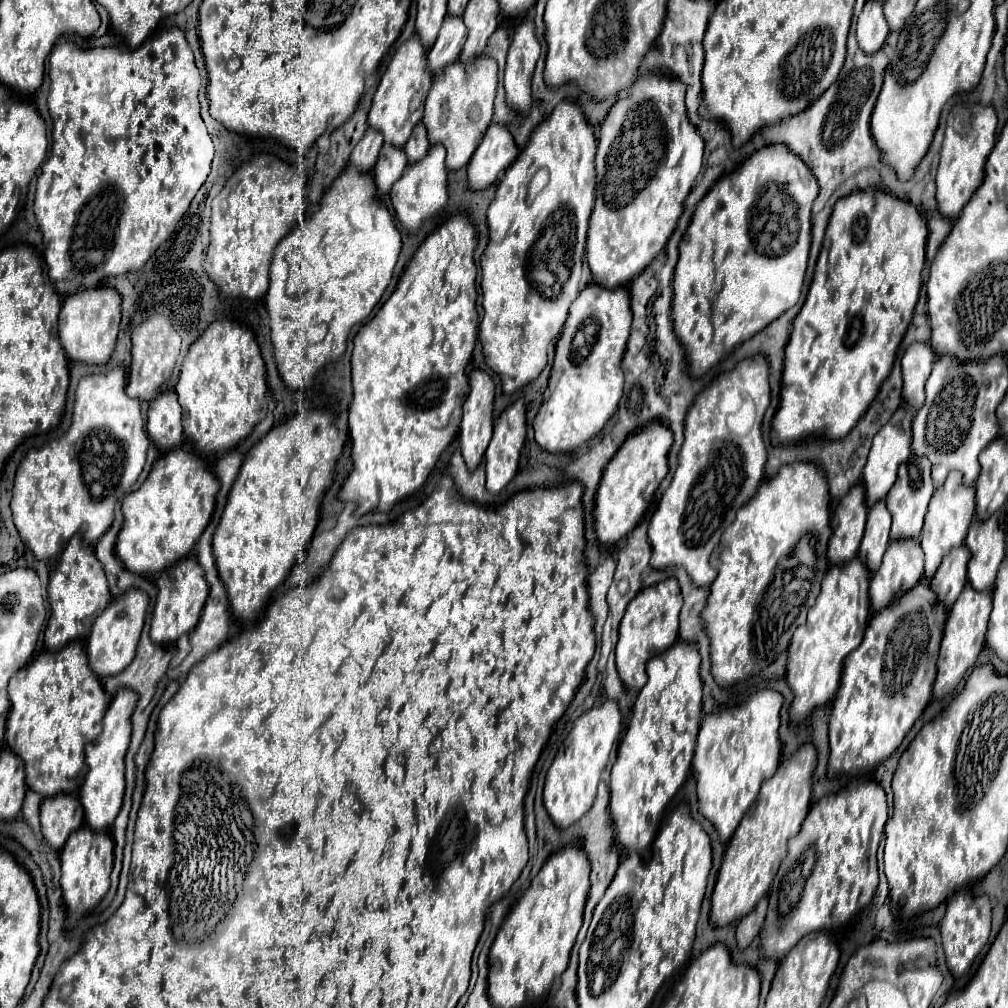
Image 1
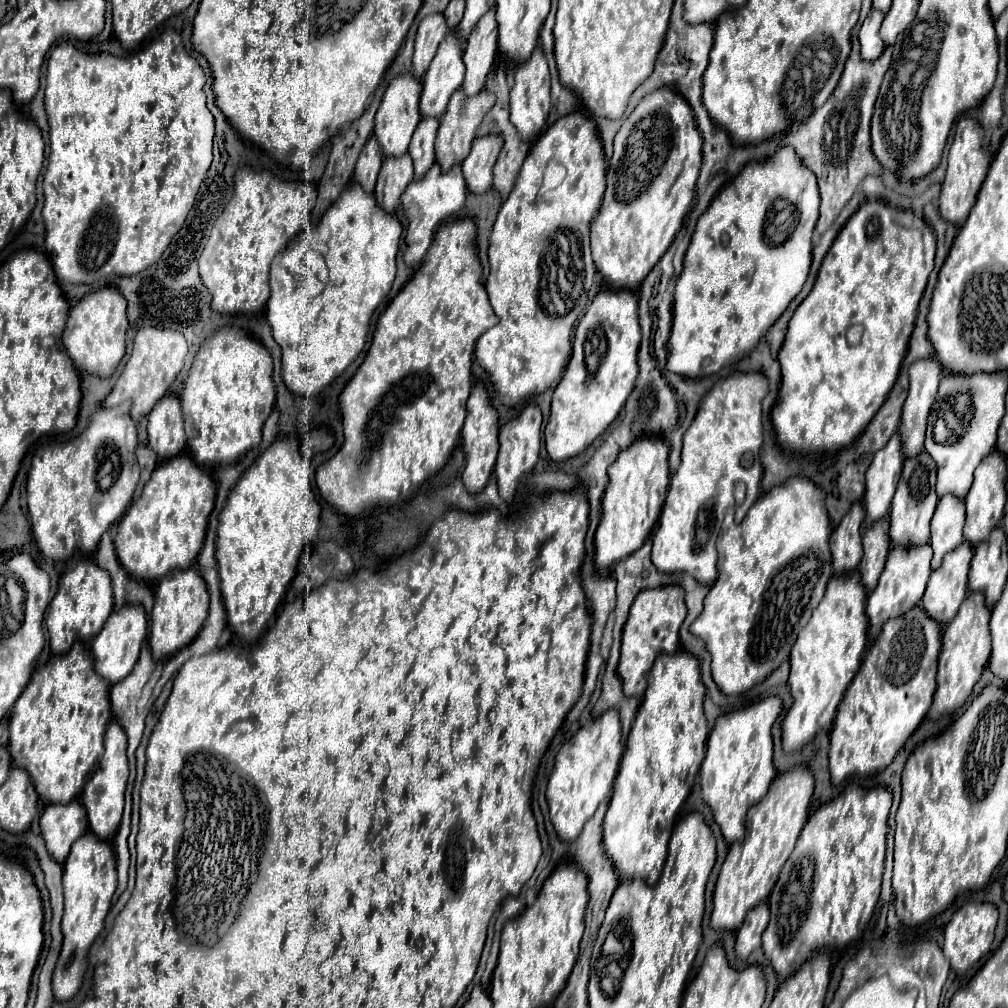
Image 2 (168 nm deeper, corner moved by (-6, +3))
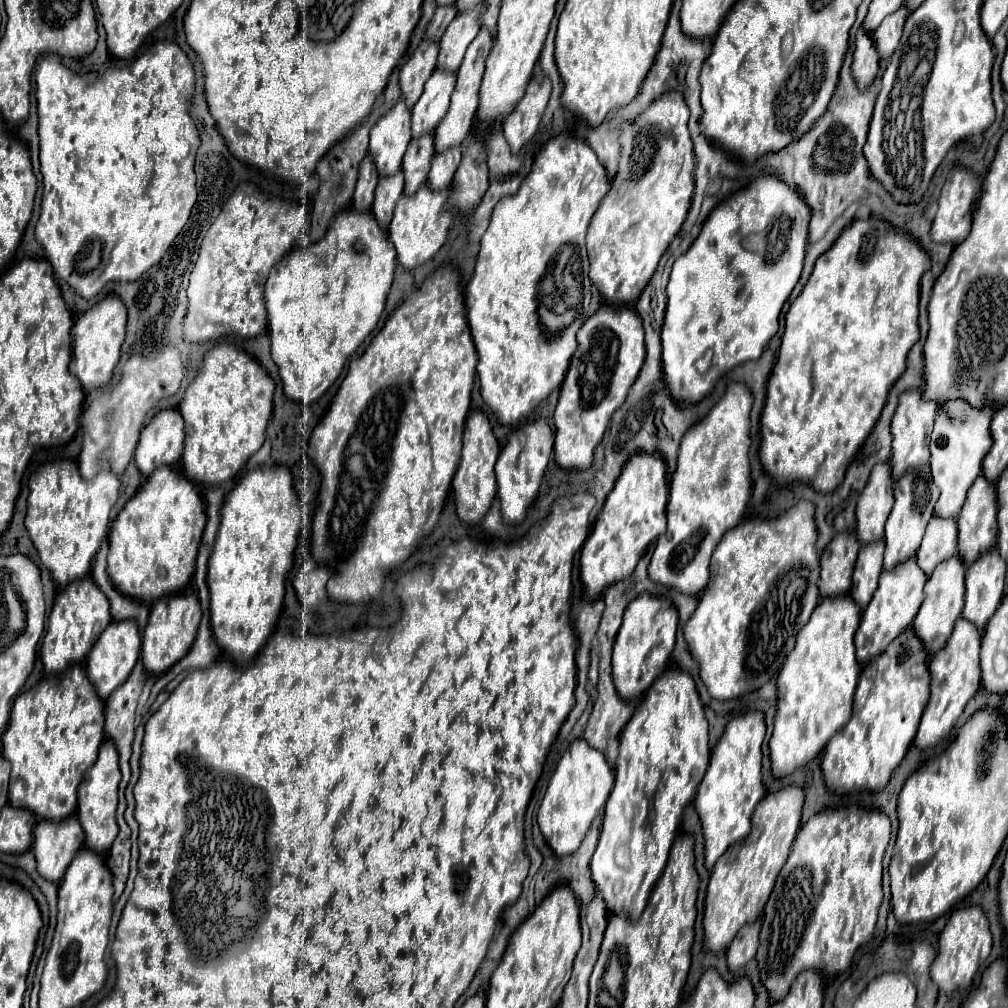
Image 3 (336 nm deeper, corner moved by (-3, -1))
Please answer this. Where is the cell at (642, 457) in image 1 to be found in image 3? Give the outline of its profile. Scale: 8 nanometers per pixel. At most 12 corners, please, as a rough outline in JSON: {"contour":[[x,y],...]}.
{"contour":[[665,460],[625,464],[581,552],[585,598],[667,528]]}

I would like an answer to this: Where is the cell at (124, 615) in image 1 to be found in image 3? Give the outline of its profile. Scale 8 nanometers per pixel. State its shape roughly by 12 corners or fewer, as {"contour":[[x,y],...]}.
{"contour":[[133,620],[111,622],[87,656],[101,700],[127,680],[141,652]]}

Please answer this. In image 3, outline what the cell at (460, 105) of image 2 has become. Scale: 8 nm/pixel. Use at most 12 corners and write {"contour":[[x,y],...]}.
{"contour":[[453,146],[435,154],[427,186],[445,190],[457,164],[461,148]]}

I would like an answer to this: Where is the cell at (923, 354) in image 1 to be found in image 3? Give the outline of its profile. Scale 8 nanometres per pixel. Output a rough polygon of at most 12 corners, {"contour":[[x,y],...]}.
{"contour":[[921,388],[901,396],[891,420],[891,474],[929,462],[937,402]]}

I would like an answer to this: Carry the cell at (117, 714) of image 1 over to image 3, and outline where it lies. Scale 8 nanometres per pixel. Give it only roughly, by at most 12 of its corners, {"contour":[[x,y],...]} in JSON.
{"contour":[[107,740],[77,788],[85,846],[107,854],[121,780]]}

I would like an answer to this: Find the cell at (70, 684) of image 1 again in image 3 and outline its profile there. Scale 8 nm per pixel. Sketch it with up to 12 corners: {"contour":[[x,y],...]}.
{"contour":[[81,664],[19,694],[9,804],[73,816],[103,742]]}

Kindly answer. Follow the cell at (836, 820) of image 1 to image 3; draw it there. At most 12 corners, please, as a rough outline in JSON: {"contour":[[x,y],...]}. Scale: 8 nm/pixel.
{"contour":[[823,810],[763,912],[773,1002],[845,972],[883,900],[889,818]]}

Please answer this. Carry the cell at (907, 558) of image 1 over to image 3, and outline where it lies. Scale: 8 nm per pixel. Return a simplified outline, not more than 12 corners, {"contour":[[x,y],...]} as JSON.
{"contour":[[915,556],[883,570],[855,632],[861,664],[915,618],[927,576]]}

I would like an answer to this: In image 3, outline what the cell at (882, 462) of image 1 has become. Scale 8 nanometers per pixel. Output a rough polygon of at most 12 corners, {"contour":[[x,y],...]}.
{"contour":[[877,464],[857,502],[857,540],[877,542],[893,508],[891,464]]}

